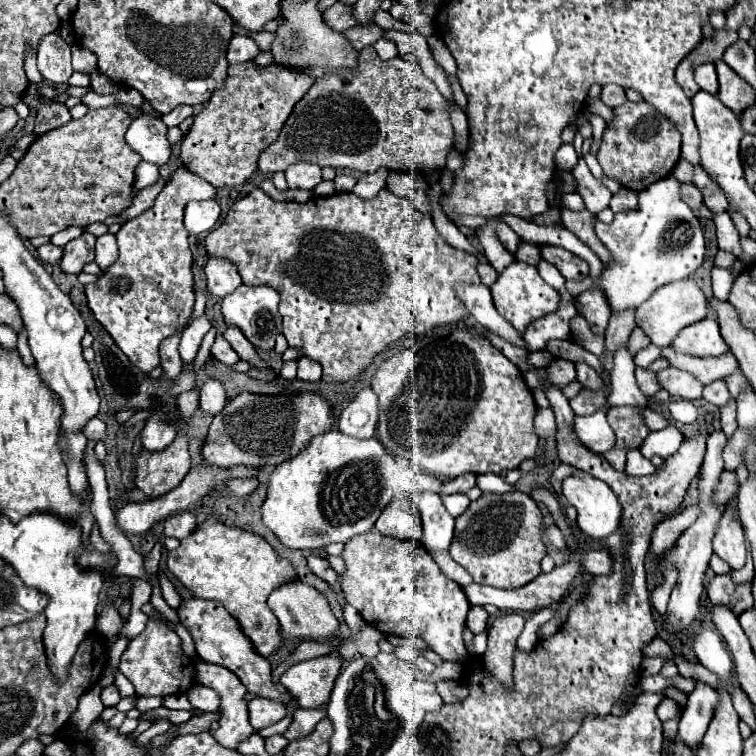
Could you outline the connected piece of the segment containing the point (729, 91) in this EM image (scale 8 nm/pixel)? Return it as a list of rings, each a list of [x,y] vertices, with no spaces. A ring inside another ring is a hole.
[[[717,61],[717,77],[719,77],[719,99],[725,107],[729,107],[737,117],[743,113],[745,107],[755,103],[755,91],[753,87],[743,81],[739,75],[735,75],[735,71],[731,71],[731,67],[727,67],[727,63]]]

